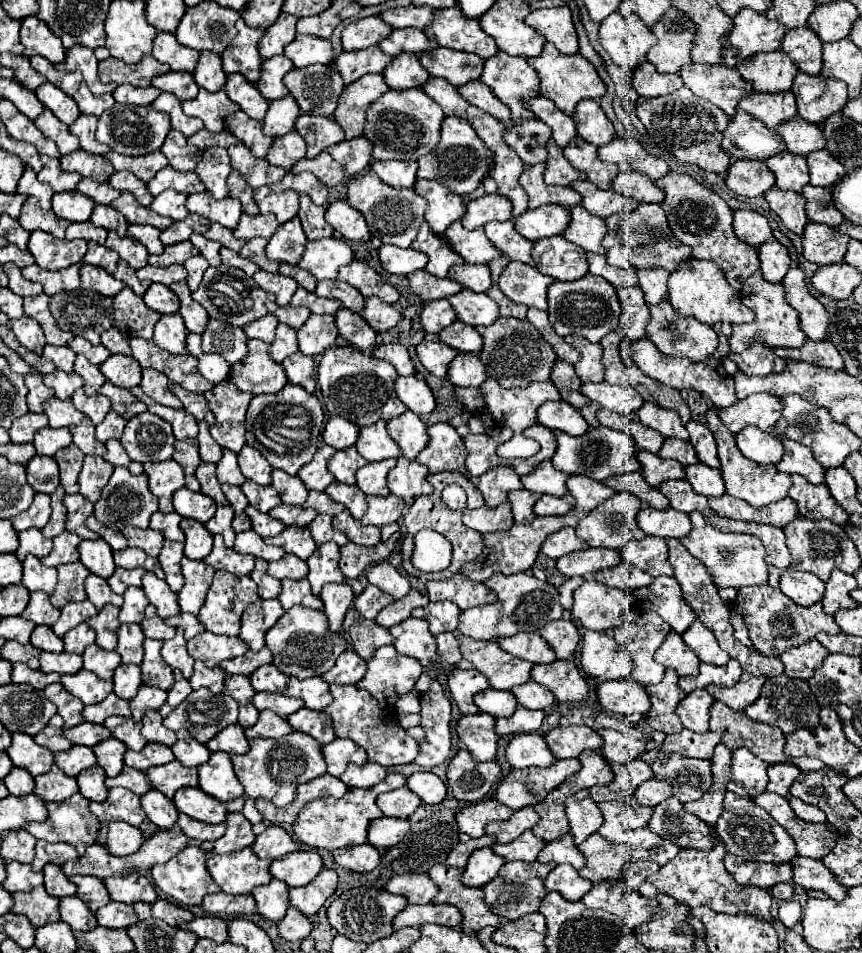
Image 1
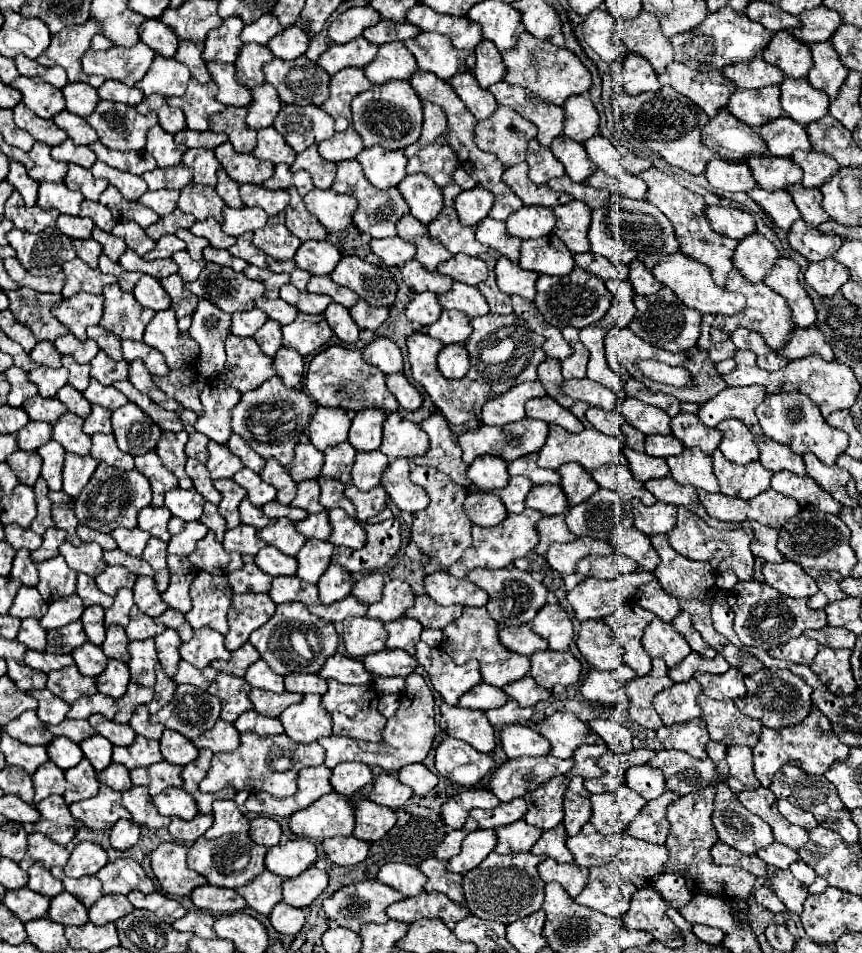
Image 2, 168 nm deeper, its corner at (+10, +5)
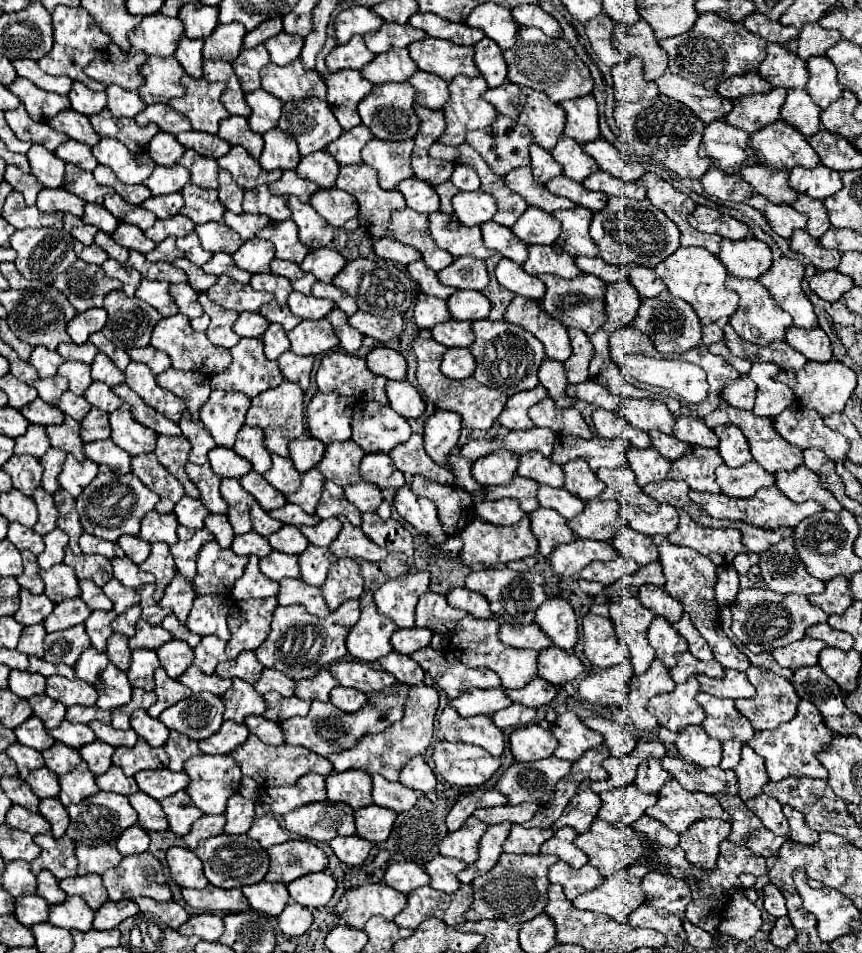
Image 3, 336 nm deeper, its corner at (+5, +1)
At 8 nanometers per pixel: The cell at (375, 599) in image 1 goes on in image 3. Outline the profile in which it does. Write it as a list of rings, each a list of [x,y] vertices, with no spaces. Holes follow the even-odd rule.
[[[282,579],[280,581],[280,593],[278,593],[280,605],[304,605],[308,613],[316,617],[328,617],[330,609],[320,593],[318,587],[306,585],[302,579]]]

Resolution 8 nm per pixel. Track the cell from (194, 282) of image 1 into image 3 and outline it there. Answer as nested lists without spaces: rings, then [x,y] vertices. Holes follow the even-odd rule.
[[[180,257],[174,261],[176,267],[180,267],[186,275],[188,275],[188,283],[196,289],[196,291],[206,291],[216,283],[216,275],[212,273],[204,273],[200,267],[196,267],[194,263],[190,263],[186,257]]]

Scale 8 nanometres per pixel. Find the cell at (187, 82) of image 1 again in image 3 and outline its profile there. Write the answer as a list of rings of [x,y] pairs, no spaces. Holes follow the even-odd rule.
[[[148,57],[142,73],[146,75],[146,83],[138,93],[148,105],[168,103],[172,97],[182,97],[182,93],[186,93],[186,87],[180,83],[186,71],[178,65],[176,57]]]

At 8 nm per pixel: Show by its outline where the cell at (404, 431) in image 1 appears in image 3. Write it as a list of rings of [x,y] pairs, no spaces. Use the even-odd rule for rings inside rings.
[[[412,433],[412,437],[406,443],[396,445],[390,453],[392,463],[404,473],[404,477],[410,481],[414,475],[424,475],[436,483],[442,485],[454,485],[454,477],[448,469],[436,465],[430,455],[424,451],[422,435]]]

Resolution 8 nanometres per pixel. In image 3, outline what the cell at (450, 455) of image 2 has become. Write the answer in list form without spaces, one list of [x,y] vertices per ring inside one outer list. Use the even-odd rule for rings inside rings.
[[[436,411],[426,421],[426,427],[424,427],[426,453],[434,459],[434,463],[438,463],[440,467],[446,467],[448,471],[452,471],[448,457],[458,443],[460,429],[462,429],[462,419],[450,411]]]

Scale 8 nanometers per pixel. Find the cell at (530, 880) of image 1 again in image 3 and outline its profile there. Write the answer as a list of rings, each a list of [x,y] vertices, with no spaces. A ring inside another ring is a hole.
[[[502,853],[496,867],[488,873],[488,881],[482,877],[476,877],[472,881],[472,889],[474,889],[474,903],[472,907],[466,911],[466,919],[470,921],[482,921],[482,919],[502,919],[508,923],[524,923],[540,913],[544,913],[546,901],[548,901],[548,867],[552,863],[556,863],[558,857],[554,855],[510,855],[510,853]],[[492,883],[504,883],[502,893],[506,895],[494,895],[488,891],[488,887]]]

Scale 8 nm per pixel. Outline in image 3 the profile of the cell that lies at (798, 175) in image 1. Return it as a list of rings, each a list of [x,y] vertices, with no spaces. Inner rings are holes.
[[[752,165],[742,167],[740,173],[760,195],[774,203],[794,203],[794,197],[798,197],[798,191],[788,185],[788,169],[776,171],[766,165]]]

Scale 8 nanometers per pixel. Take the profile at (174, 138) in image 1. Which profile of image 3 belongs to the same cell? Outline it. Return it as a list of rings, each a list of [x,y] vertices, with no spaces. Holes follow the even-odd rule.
[[[156,133],[156,137],[148,145],[148,155],[154,159],[156,165],[172,167],[178,163],[178,159],[184,155],[186,147],[170,133]]]

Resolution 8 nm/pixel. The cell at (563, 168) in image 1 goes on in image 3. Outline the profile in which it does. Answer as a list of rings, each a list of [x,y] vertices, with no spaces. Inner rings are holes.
[[[536,143],[530,145],[530,157],[532,157],[532,173],[534,181],[540,185],[546,185],[546,181],[562,175],[562,165],[552,157],[550,151],[538,147]]]

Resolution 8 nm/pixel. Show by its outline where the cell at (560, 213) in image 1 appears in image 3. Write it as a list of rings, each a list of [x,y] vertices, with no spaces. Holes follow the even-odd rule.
[[[528,207],[522,217],[514,223],[512,231],[516,237],[520,237],[526,245],[530,243],[544,243],[550,245],[558,239],[560,235],[560,225],[558,219],[552,213],[546,213],[542,209]]]

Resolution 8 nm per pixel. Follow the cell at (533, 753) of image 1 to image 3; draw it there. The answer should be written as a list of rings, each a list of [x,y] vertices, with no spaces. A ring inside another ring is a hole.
[[[528,725],[522,729],[516,729],[510,735],[510,751],[516,761],[538,761],[546,759],[556,751],[556,737],[550,729],[544,729],[542,725]]]

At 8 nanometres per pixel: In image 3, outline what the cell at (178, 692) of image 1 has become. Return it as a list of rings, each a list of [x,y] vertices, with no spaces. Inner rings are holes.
[[[162,667],[156,669],[156,689],[154,691],[158,695],[158,701],[148,709],[150,717],[158,717],[170,705],[174,705],[174,703],[178,703],[178,701],[192,695],[192,691],[186,689],[182,683],[170,679]]]

